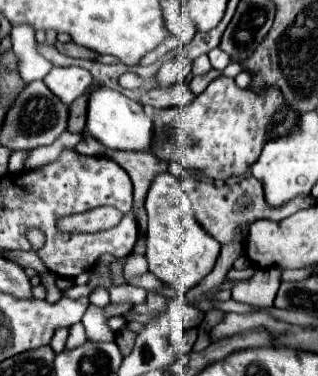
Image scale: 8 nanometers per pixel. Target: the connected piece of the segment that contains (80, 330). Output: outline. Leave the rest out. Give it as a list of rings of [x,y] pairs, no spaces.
[[[78,322],[70,328],[70,336],[68,336],[68,342],[65,344],[66,349],[73,349],[74,346],[80,346],[82,342],[86,342],[86,332],[84,332],[84,326]]]

